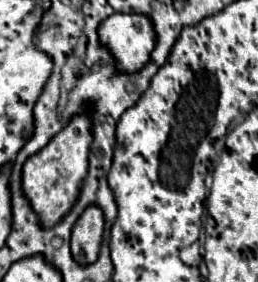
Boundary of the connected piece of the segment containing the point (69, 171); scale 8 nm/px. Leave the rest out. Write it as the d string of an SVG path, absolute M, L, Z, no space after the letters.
M91 112L73 116L71 122L51 142L33 154L23 166L23 192L37 212L41 226L55 226L73 206L79 196L81 182L89 168L89 146L91 146Z

